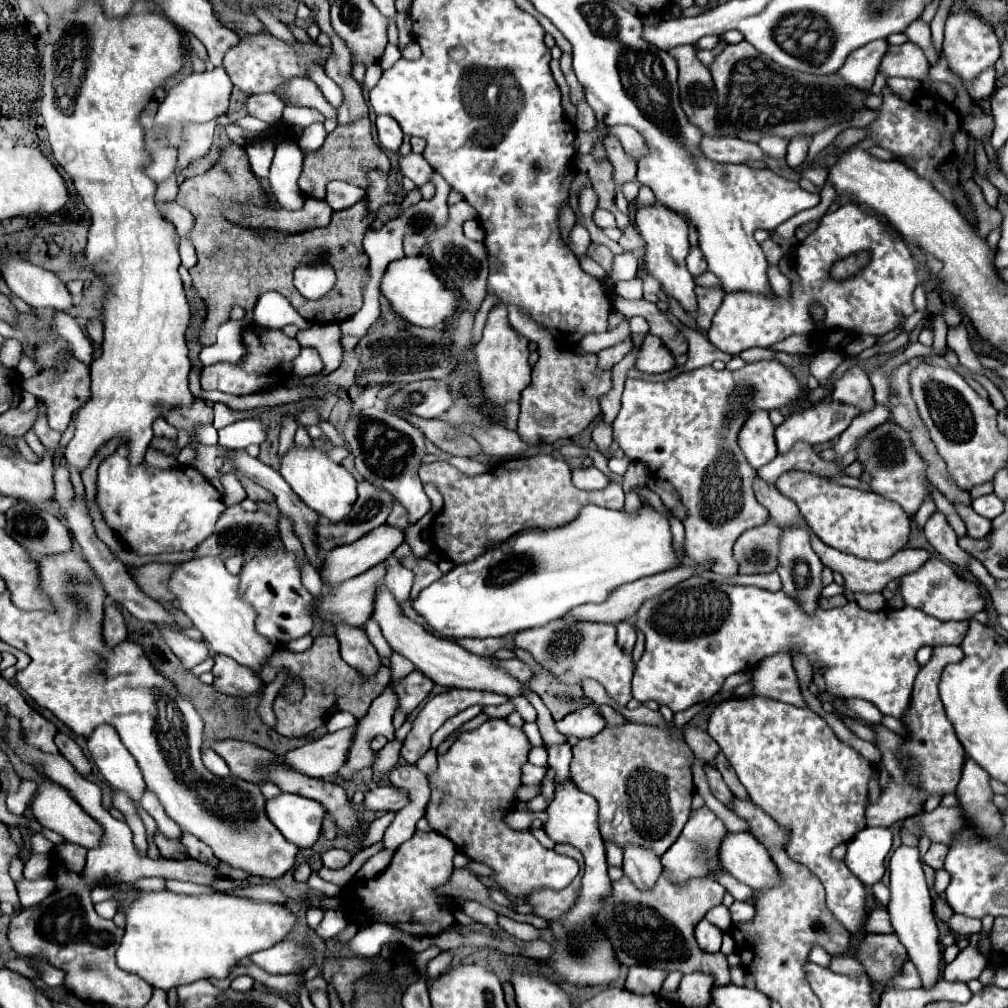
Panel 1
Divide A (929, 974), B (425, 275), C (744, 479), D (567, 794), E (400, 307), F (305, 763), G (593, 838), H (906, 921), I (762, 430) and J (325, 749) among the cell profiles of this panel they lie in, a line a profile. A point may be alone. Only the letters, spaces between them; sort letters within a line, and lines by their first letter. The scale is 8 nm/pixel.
A H
B E
C
D G
F J
I

